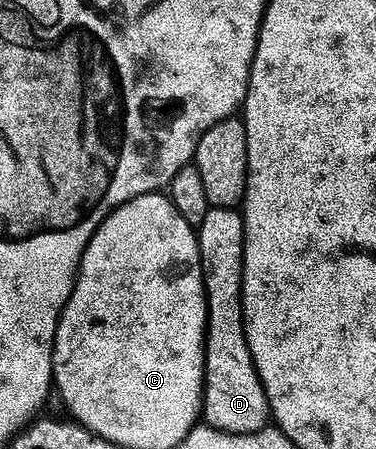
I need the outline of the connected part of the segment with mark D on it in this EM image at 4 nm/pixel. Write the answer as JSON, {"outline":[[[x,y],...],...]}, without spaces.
{"outline":[[[237,208],[215,209],[204,215],[197,225],[198,251],[202,260],[202,282],[206,288],[206,376],[202,386],[201,416],[205,424],[223,429],[226,433],[259,433],[271,420],[266,392],[258,378],[252,355],[244,335],[242,322],[242,214]]]}

